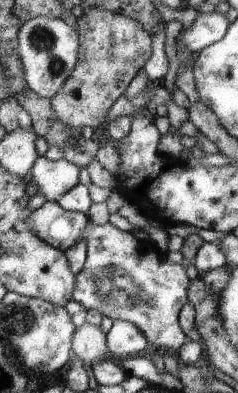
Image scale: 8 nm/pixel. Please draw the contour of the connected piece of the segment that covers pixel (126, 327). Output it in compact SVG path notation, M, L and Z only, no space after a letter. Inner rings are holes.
M116 320L105 336L108 349L119 358L141 355L149 346L139 328L127 321Z

